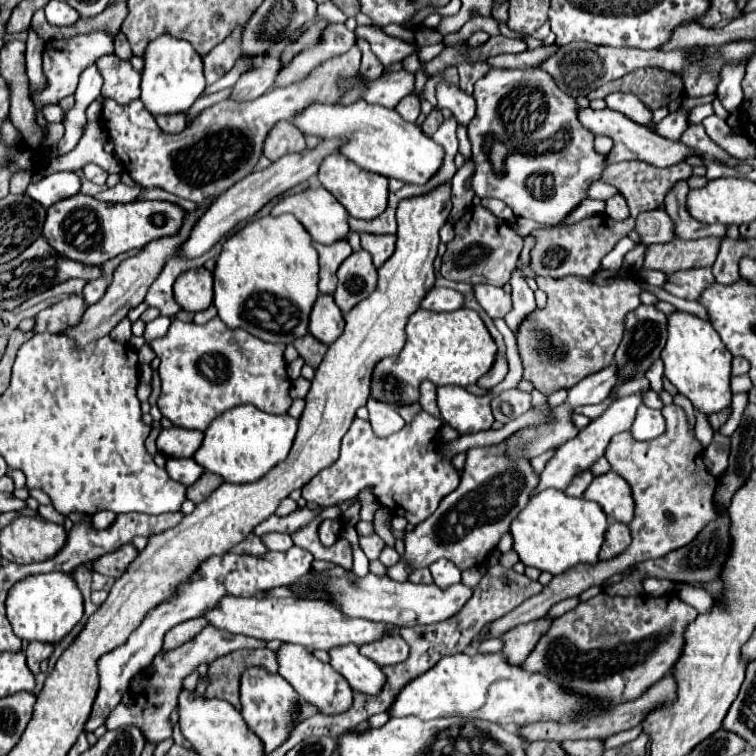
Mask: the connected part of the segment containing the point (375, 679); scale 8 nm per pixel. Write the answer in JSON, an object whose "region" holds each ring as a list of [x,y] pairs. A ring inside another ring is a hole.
{"region":[[[347,645],[345,649],[331,649],[331,667],[341,673],[353,691],[365,695],[379,695],[387,683],[381,667],[359,653],[359,647]]]}

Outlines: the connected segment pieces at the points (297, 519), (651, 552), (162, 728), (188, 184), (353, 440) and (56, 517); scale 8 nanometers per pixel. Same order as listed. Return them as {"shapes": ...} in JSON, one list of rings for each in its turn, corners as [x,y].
{"shapes":[[[[305,507],[305,509],[301,509],[301,511],[293,511],[293,513],[287,515],[287,517],[271,515],[271,517],[267,517],[265,521],[261,521],[261,523],[253,529],[253,533],[255,533],[255,535],[265,535],[265,533],[271,533],[271,531],[293,533],[293,531],[297,531],[299,527],[307,525],[311,519],[315,519],[319,511],[321,511],[321,509],[311,511],[311,509]]],[[[665,405],[663,407],[663,417],[667,421],[667,431],[665,435],[653,439],[653,441],[637,441],[633,437],[627,437],[627,433],[619,433],[617,437],[613,437],[613,441],[609,443],[609,449],[605,451],[605,457],[607,461],[611,463],[611,469],[615,473],[619,473],[629,485],[631,485],[631,491],[633,491],[633,499],[635,499],[635,517],[633,521],[629,523],[629,529],[631,529],[631,545],[629,549],[625,549],[621,555],[609,559],[609,561],[597,561],[595,565],[575,565],[573,569],[567,569],[565,573],[561,575],[555,575],[551,579],[551,583],[535,597],[529,597],[529,601],[525,601],[523,605],[519,605],[513,613],[507,613],[505,617],[493,621],[489,625],[489,631],[487,635],[483,635],[479,641],[483,639],[491,639],[491,637],[501,637],[505,635],[509,629],[521,625],[521,623],[529,623],[529,621],[537,621],[541,617],[547,615],[547,611],[559,603],[561,599],[567,599],[567,597],[577,597],[579,593],[583,593],[585,589],[589,589],[591,585],[601,585],[605,583],[605,579],[609,579],[611,575],[619,573],[619,571],[625,571],[637,563],[643,563],[647,559],[659,559],[659,557],[665,557],[667,553],[671,553],[673,549],[679,549],[683,545],[687,545],[689,541],[693,541],[693,537],[697,537],[697,533],[709,523],[713,521],[713,517],[717,517],[717,505],[713,505],[713,489],[717,487],[717,479],[713,475],[707,473],[705,469],[705,463],[703,463],[703,445],[697,441],[697,437],[693,435],[693,431],[687,427],[687,419],[685,419],[685,413],[681,407],[677,405]]],[[[207,625],[195,639],[191,639],[189,643],[167,651],[167,653],[159,653],[157,659],[153,659],[151,669],[155,671],[151,677],[145,677],[143,673],[139,673],[133,681],[133,695],[135,695],[135,705],[125,707],[125,705],[117,705],[105,719],[105,727],[107,729],[119,729],[125,725],[137,725],[143,735],[153,741],[153,743],[161,743],[165,739],[171,737],[173,727],[171,727],[171,713],[177,707],[177,697],[181,691],[181,683],[187,675],[191,675],[197,665],[201,663],[209,663],[221,655],[227,655],[231,651],[237,649],[259,649],[265,647],[267,641],[259,641],[253,637],[241,637],[241,635],[233,635],[233,633],[225,633],[213,625]]],[[[355,45],[349,53],[317,65],[303,81],[269,91],[255,101],[221,101],[203,109],[177,135],[161,131],[155,123],[155,117],[143,107],[139,99],[125,107],[117,105],[113,99],[107,99],[103,107],[103,123],[115,143],[115,153],[121,159],[123,169],[137,185],[141,185],[141,189],[157,187],[177,197],[201,203],[207,197],[219,197],[231,185],[247,177],[263,153],[263,141],[269,129],[281,119],[293,119],[315,101],[349,105],[363,99],[367,103],[395,107],[405,95],[413,93],[413,73],[391,69],[373,81],[359,79],[347,93],[341,93],[337,81],[357,77],[361,57],[359,47]]],[[[419,411],[401,431],[381,439],[373,433],[369,421],[355,417],[343,437],[339,459],[303,487],[303,499],[315,501],[321,507],[331,507],[355,499],[363,489],[371,489],[379,505],[391,515],[405,517],[409,525],[419,525],[437,509],[439,501],[459,485],[459,471],[449,457],[441,455],[437,443],[441,425],[441,417]]],[[[39,505],[39,515],[41,515],[45,521],[57,523],[57,525],[63,525],[63,523],[65,523],[65,515],[57,513],[57,511],[53,509],[53,505]]]]}

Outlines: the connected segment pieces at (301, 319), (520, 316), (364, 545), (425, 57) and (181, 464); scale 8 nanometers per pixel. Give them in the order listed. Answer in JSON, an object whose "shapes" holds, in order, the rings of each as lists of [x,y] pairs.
{"shapes":[[[[289,213],[279,217],[257,217],[249,221],[243,229],[227,237],[223,243],[221,255],[217,257],[213,269],[213,305],[219,311],[219,319],[223,319],[229,327],[237,329],[243,327],[245,331],[253,333],[255,337],[271,343],[285,343],[289,345],[297,337],[307,333],[309,313],[319,295],[319,265],[317,265],[317,251],[305,227]]],[[[515,269],[515,273],[513,273],[511,287],[513,287],[513,293],[511,293],[513,295],[513,309],[511,309],[509,317],[505,317],[505,323],[509,325],[509,329],[513,333],[517,333],[519,325],[537,309],[537,305],[535,305],[533,291],[527,287],[519,269]]],[[[371,535],[371,537],[359,537],[359,543],[361,543],[361,549],[363,553],[367,555],[367,559],[377,559],[385,547],[383,539],[379,539],[377,535]]],[[[442,42],[422,47],[418,52],[419,59],[422,63],[426,63],[431,59],[435,58],[437,55],[439,55],[444,48],[445,45]]],[[[167,459],[165,469],[167,469],[169,477],[173,477],[175,481],[179,481],[183,485],[193,485],[201,477],[201,473],[205,471],[193,459]]]]}

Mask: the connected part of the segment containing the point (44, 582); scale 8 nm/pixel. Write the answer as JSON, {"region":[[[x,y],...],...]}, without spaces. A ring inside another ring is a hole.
{"region":[[[53,571],[31,575],[25,581],[19,581],[7,597],[7,617],[13,627],[13,633],[25,641],[41,643],[59,643],[83,617],[83,595],[71,575]]]}

